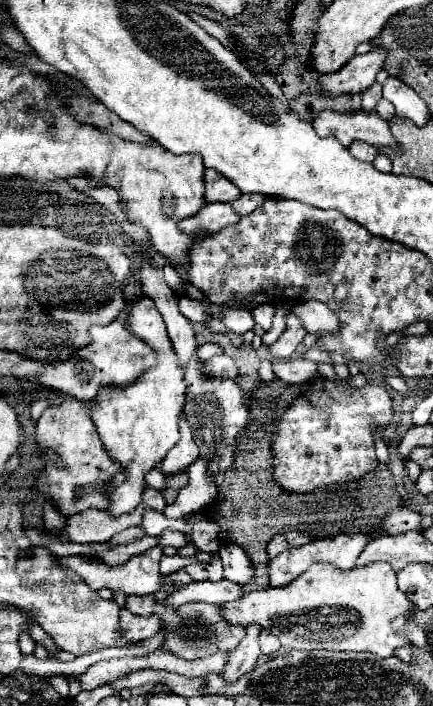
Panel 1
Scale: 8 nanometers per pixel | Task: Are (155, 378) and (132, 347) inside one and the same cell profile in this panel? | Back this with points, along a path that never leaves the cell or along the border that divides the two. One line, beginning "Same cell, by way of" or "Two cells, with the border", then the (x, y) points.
Two cells, with the border (126, 385), (137, 381), (146, 371), (155, 367), (157, 363), (157, 351), (144, 340), (141, 340), (140, 337), (136, 337), (130, 331), (128, 325)

